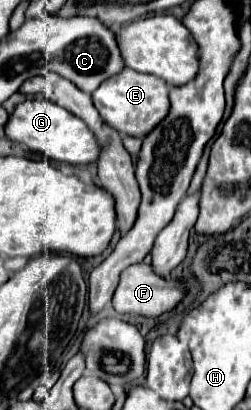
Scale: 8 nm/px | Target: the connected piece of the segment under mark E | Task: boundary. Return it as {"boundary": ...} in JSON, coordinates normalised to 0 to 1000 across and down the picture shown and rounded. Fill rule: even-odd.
{"boundary":[[[486,171],[470,185],[430,190],[375,229],[367,229],[375,259],[390,263],[398,283],[462,312],[486,332],[542,332],[574,337],[661,288],[677,268],[677,210],[645,200],[645,190],[614,190],[606,180],[550,180],[542,171]]]}

